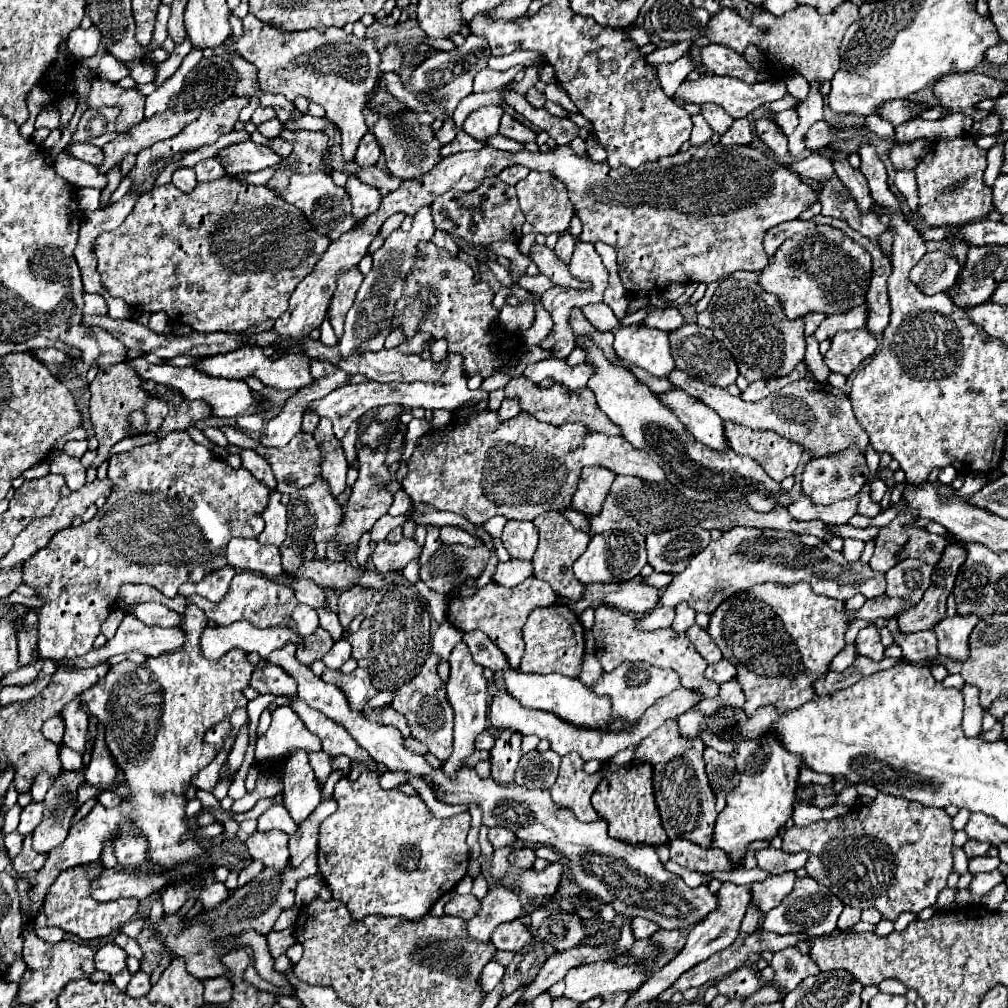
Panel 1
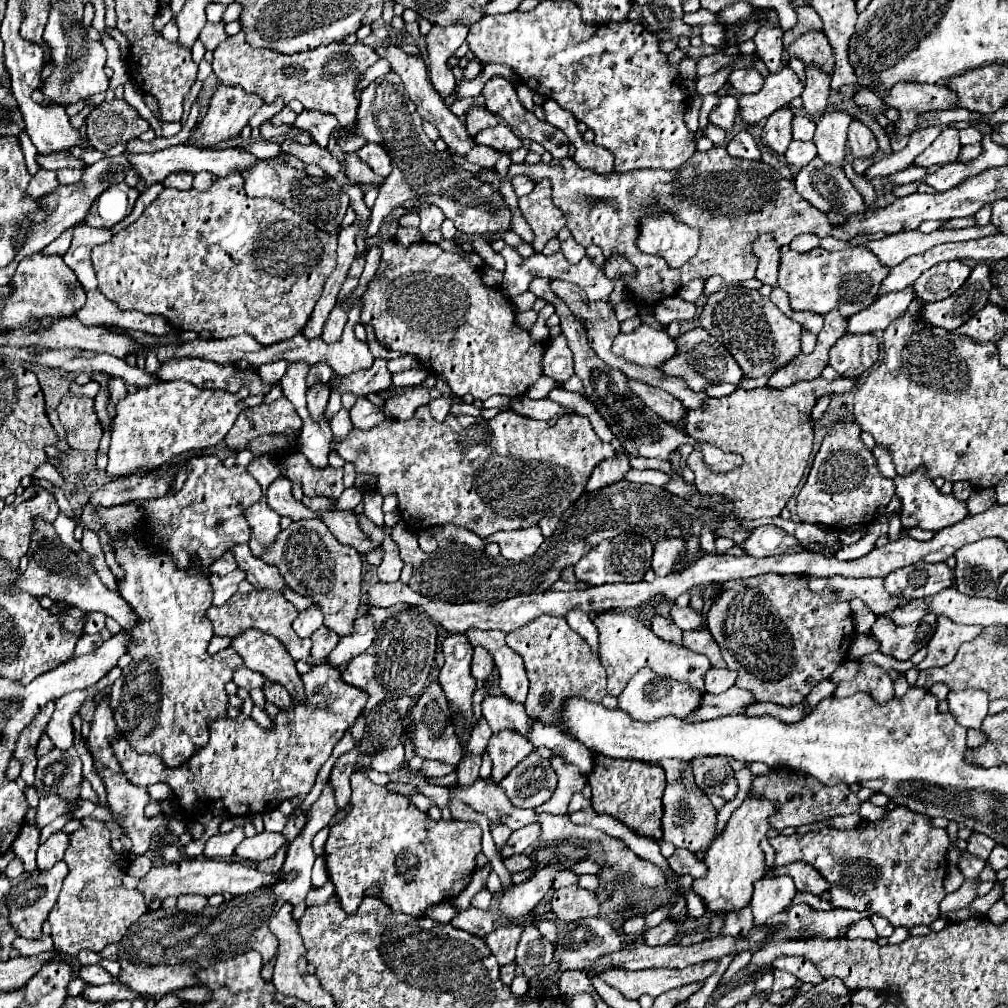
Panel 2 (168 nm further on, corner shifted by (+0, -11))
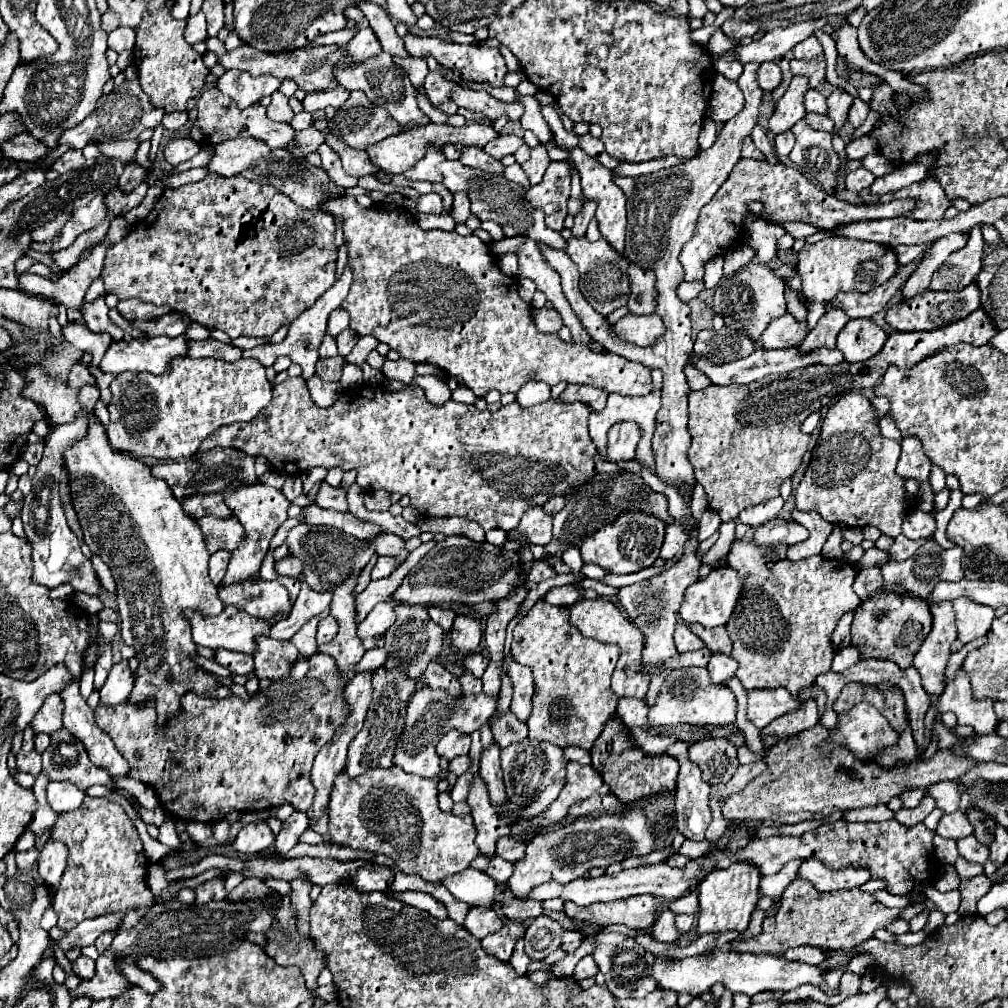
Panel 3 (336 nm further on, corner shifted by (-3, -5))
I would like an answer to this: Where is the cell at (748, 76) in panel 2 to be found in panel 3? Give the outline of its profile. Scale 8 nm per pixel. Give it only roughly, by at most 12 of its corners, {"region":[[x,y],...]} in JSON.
{"region":[[774,61],[760,65],[758,83],[774,91],[782,83],[782,71]]}

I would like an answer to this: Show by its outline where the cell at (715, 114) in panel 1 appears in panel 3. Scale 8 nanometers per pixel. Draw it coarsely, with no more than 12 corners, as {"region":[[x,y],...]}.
{"region":[[716,79],[712,121],[726,123],[742,111],[744,95],[734,81]]}

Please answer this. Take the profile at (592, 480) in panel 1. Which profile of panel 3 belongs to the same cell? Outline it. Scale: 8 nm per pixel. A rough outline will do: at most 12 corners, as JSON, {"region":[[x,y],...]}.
{"region":[[620,421],[608,431],[610,461],[634,459],[640,425]]}

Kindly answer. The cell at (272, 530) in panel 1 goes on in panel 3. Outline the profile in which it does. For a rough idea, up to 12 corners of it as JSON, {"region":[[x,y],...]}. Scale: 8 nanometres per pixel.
{"region":[[254,483],[224,493],[244,527],[222,585],[260,571],[290,501]]}

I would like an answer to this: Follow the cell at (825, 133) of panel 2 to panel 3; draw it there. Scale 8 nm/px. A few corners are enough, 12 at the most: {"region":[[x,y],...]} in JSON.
{"region":[[844,89],[828,97],[828,117],[836,123],[834,133],[848,117],[854,97]]}

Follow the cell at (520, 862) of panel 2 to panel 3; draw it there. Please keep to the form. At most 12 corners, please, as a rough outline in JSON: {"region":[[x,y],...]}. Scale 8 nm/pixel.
{"region":[[500,837],[496,855],[510,861],[522,859],[526,843],[520,839]]}

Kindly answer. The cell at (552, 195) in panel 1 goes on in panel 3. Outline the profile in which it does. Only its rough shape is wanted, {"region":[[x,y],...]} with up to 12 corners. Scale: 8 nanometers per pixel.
{"region":[[552,161],[526,201],[550,229],[564,227],[570,167]]}

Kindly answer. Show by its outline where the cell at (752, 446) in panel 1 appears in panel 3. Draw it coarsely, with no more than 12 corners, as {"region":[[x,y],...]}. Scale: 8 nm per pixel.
{"region":[[982,309],[876,357],[688,397],[688,461],[732,521],[780,495],[832,397],[998,331]]}

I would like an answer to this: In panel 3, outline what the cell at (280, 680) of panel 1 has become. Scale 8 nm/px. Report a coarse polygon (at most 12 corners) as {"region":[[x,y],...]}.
{"region":[[216,649],[214,659],[228,671],[248,675],[254,671],[252,655]]}

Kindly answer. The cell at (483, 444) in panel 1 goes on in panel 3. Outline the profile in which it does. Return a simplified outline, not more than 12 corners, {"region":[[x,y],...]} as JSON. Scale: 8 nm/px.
{"region":[[302,377],[216,447],[510,531],[594,473],[588,405]]}

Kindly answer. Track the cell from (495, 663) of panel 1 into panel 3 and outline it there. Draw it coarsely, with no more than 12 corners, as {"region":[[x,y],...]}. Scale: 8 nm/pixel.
{"region":[[470,653],[462,665],[474,675],[482,677],[488,665],[484,653]]}

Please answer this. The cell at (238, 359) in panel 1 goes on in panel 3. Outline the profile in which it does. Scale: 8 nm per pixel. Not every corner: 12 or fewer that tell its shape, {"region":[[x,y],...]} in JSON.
{"region":[[184,337],[112,341],[104,373],[164,373]]}

